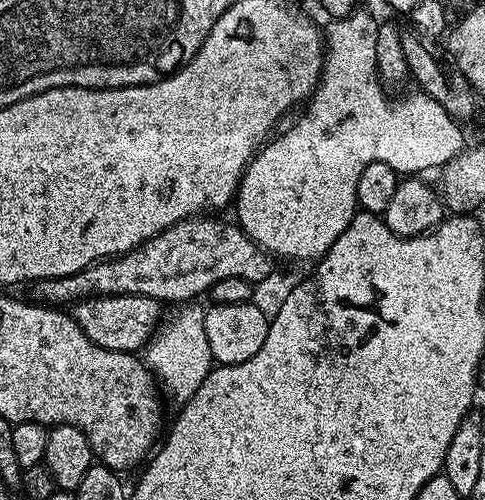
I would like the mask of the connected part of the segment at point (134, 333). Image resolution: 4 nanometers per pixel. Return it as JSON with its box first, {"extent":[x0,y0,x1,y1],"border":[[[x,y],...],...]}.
{"extent":[71,294,162,353],"border":[[[119,294],[118,296],[86,296],[72,305],[71,315],[75,323],[95,342],[112,352],[140,353],[153,339],[153,333],[162,323],[162,301],[139,294]]]}

